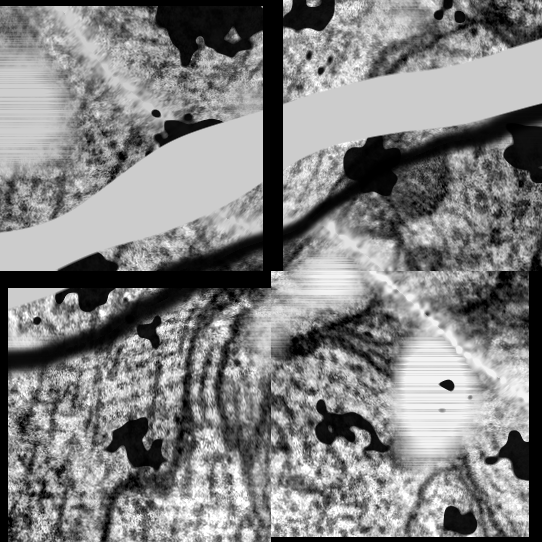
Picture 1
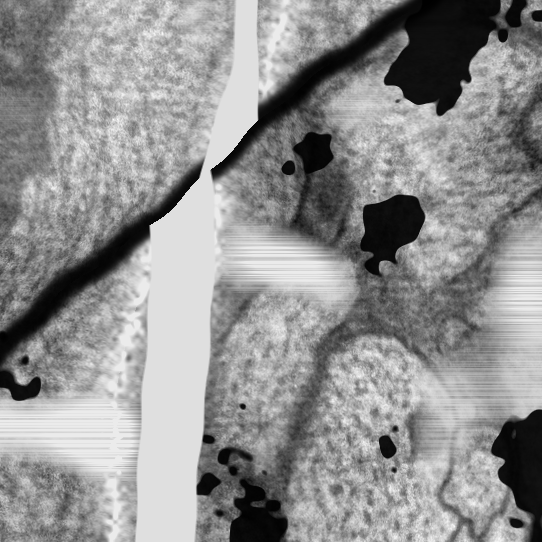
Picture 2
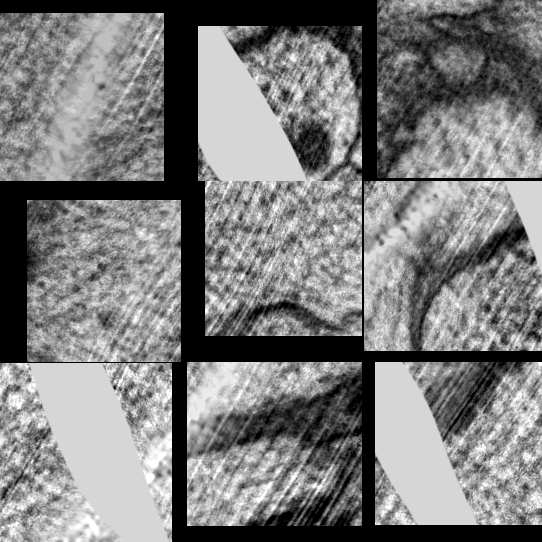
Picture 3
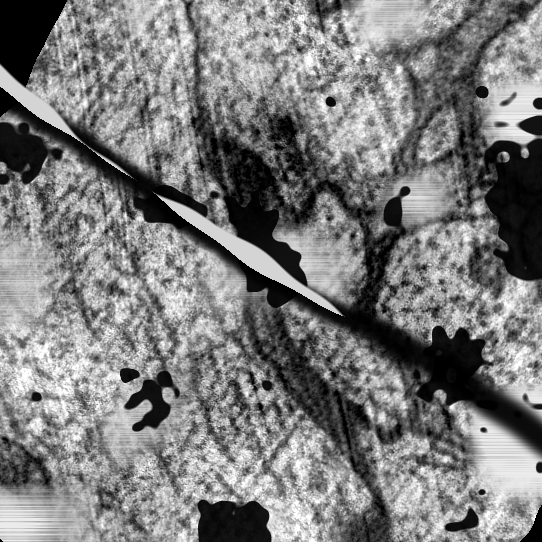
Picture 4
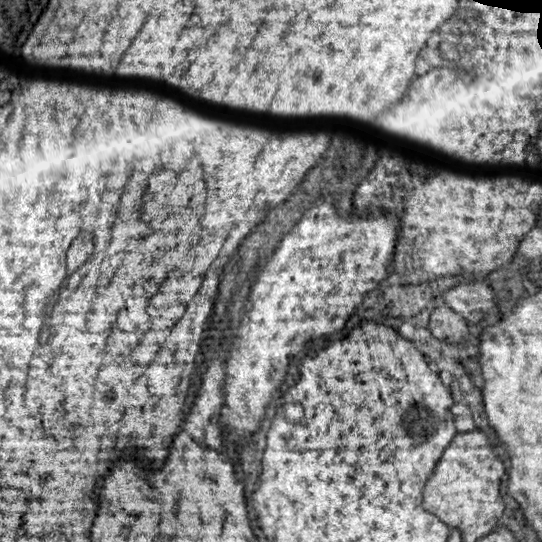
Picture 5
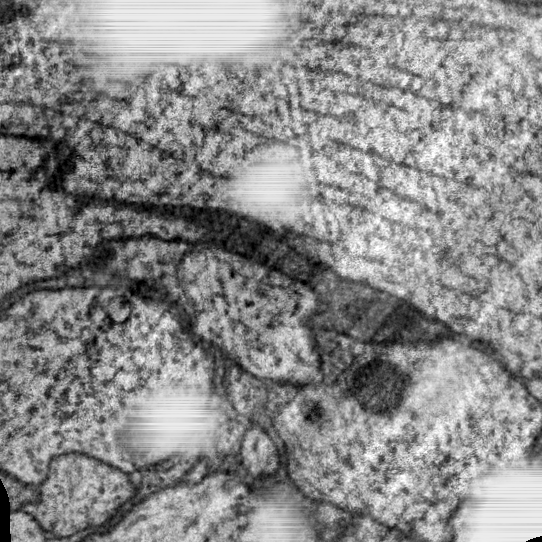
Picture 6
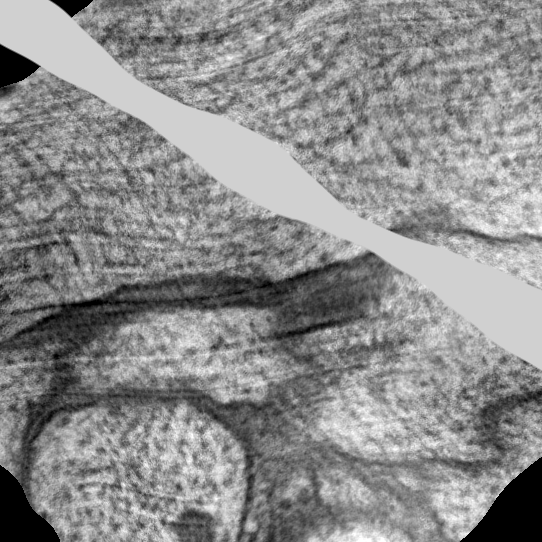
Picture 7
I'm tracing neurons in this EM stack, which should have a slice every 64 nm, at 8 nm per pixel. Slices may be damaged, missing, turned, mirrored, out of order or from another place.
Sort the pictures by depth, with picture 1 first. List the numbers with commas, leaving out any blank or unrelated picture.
1, 6, 5, 4, 7, 2, 3

